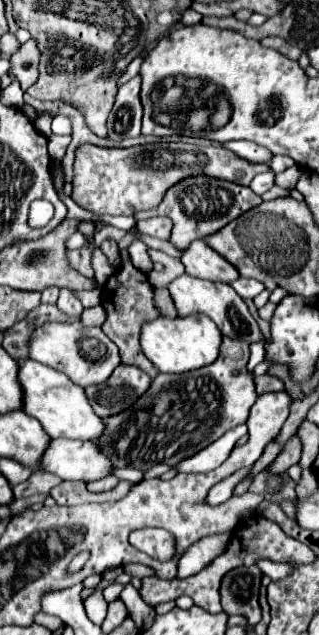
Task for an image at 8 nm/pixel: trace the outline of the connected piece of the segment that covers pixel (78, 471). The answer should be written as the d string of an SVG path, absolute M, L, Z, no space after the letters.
M51 439L43 455L43 467L61 479L77 479L85 483L105 479L115 469L99 445L93 441L71 439Z

